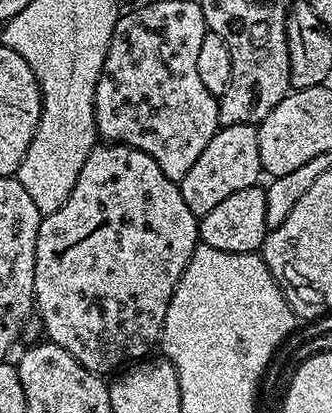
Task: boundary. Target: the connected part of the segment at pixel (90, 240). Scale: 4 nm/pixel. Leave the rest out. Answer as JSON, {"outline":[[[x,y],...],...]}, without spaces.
{"outline":[[[97,144],[89,152],[89,160],[85,160],[85,165],[81,167],[81,176],[77,176],[77,184],[73,184],[69,200],[65,200],[65,204],[61,204],[57,212],[46,215],[39,224],[35,249],[35,304],[37,318],[39,314],[43,321],[43,330],[47,333],[44,334],[46,341],[65,348],[65,352],[69,352],[73,360],[100,376],[107,376],[110,370],[118,371],[124,364],[146,359],[152,353],[151,345],[160,341],[165,312],[169,312],[169,300],[173,300],[173,292],[178,288],[182,273],[190,264],[190,257],[199,244],[199,218],[189,212],[189,207],[179,191],[179,183],[169,180],[169,176],[165,176],[165,172],[157,168],[157,160],[153,160],[153,156],[132,146]]]}

